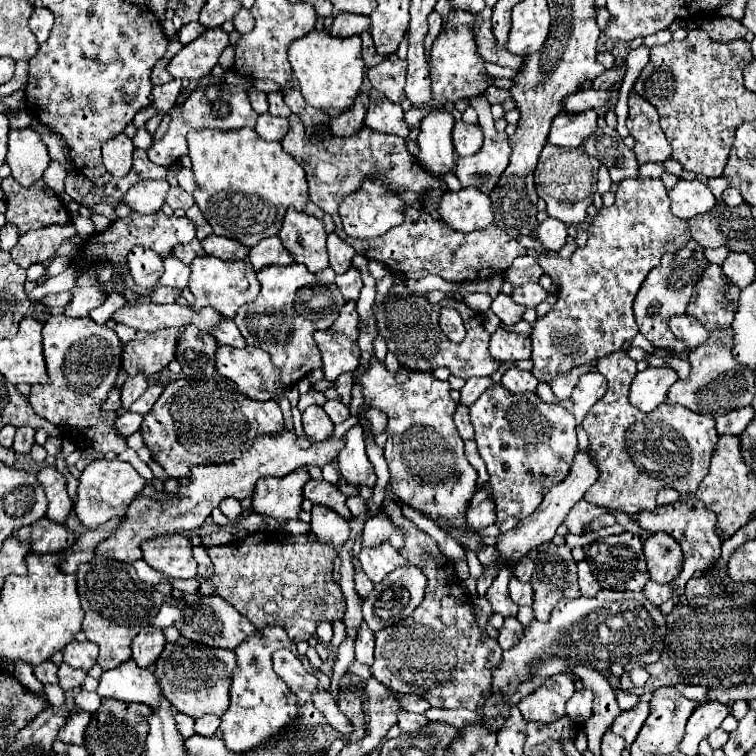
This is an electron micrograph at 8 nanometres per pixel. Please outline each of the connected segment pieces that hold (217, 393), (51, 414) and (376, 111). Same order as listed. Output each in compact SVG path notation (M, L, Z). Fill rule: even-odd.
M177 379L165 387L153 409L145 415L141 425L141 437L151 451L153 459L165 469L171 479L185 479L193 465L227 463L239 459L259 435L283 433L283 415L277 401L253 401L239 393L233 381L189 381Z
M51 315L43 325L43 347L51 383L31 387L29 403L33 411L61 427L67 437L85 443L81 445L83 449L123 453L127 449L127 441L115 429L117 413L101 409L121 367L123 349L115 331L107 325L97 325L91 317L71 319L65 315Z
M371 91L369 101L371 103L369 103L369 109L367 109L367 115L365 115L367 127L381 131L381 133L389 133L389 135L399 135L399 137L409 135L409 125L405 123L401 105L391 103L379 91Z

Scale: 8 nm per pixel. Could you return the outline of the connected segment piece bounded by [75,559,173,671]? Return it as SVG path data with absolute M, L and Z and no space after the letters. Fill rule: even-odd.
M93 559L89 563L83 563L75 577L81 607L85 611L83 631L89 641L99 645L101 651L97 663L103 671L109 671L131 659L133 637L151 623L167 599L173 599L173 595L163 595L153 585L143 583L129 563L113 559Z

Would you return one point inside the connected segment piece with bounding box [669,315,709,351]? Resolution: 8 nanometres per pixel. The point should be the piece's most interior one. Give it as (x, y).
(690, 331)

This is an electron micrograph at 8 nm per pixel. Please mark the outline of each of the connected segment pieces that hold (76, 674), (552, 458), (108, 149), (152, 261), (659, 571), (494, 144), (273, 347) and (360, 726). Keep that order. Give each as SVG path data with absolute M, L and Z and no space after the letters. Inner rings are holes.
M61 663L57 677L59 677L59 685L63 687L63 691L73 691L73 689L81 687L83 679L87 677L87 671L73 669L73 667L69 667L67 663Z
M495 383L493 387L489 387L489 389L487 389L487 391L485 391L485 393L481 395L481 397L479 397L479 399L477 399L477 401L475 401L473 405L471 405L471 423L473 423L473 427L475 427L475 443L477 443L477 447L479 447L479 455L481 455L481 459L485 461L485 465L487 465L487 471L489 471L489 475L491 475L491 477L489 477L489 485L491 485L491 491L493 491L493 493L491 493L491 499L495 501L495 507L497 507L497 519L499 519L499 521L503 521L503 519L507 519L507 517L515 517L515 519L525 519L525 517L529 517L529 515L531 515L531 513L533 513L533 511L535 511L535 509L539 507L539 503L543 501L545 493L547 493L547 491L549 491L549 489L551 489L553 485L561 483L561 481L563 481L563 479L565 479L565 477L569 475L569 469L571 469L571 463L573 463L573 455L577 453L577 435L575 435L575 417L573 417L573 415L571 415L571 413L569 413L569 411L567 411L567 409L565 409L563 405L559 405L559 403L557 403L557 405L549 405L549 403L543 403L543 401L541 401L541 399L539 399L539 397L537 397L535 393L521 393L521 395L513 395L513 393L509 393L509 391L507 391L507 389L505 389L505 387L501 385L501 383ZM481 397L491 397L491 401L489 401L487 405L481 405Z
M121 133L115 139L109 139L103 147L103 165L107 167L107 171L113 177L125 177L131 171L131 155L133 155L135 147L131 143L131 139Z
M133 247L129 251L127 265L133 281L141 289L153 289L163 271L163 259L153 249L147 249L147 247Z
M655 533L643 543L649 579L655 583L671 583L683 567L683 551L679 543L665 533Z
M479 95L479 97L471 97L469 99L469 105L477 111L479 115L479 123L481 123L481 129L483 129L483 135L485 135L485 141L483 141L483 147L479 153L471 155L471 157L459 157L457 159L457 167L455 167L455 175L457 179L461 181L463 187L477 187L481 193L491 193L493 187L497 185L501 173L507 169L509 165L509 155L511 155L511 147L509 147L509 141L507 141L507 135L505 133L499 133L495 127L493 127L493 117L491 117L491 105L489 101Z
M269 265L257 273L261 283L259 297L241 307L235 315L235 325L245 337L247 345L267 351L277 367L281 367L283 385L289 387L301 381L309 371L321 369L321 355L313 341L313 333L319 329L329 329L339 317L339 309L345 301L339 297L335 283L323 285L305 265Z
M341 689L339 695L337 695L337 705L339 705L339 709L341 709L341 711L351 719L351 723L355 725L355 731L348 737L349 743L365 737L367 719L365 719L365 711L363 711L361 703L363 703L363 693L361 693L361 691Z

